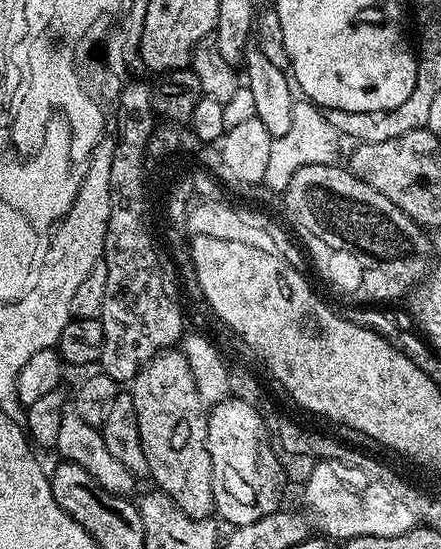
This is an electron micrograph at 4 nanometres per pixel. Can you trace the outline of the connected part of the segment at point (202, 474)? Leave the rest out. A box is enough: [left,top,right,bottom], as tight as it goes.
[133,348,215,520]

